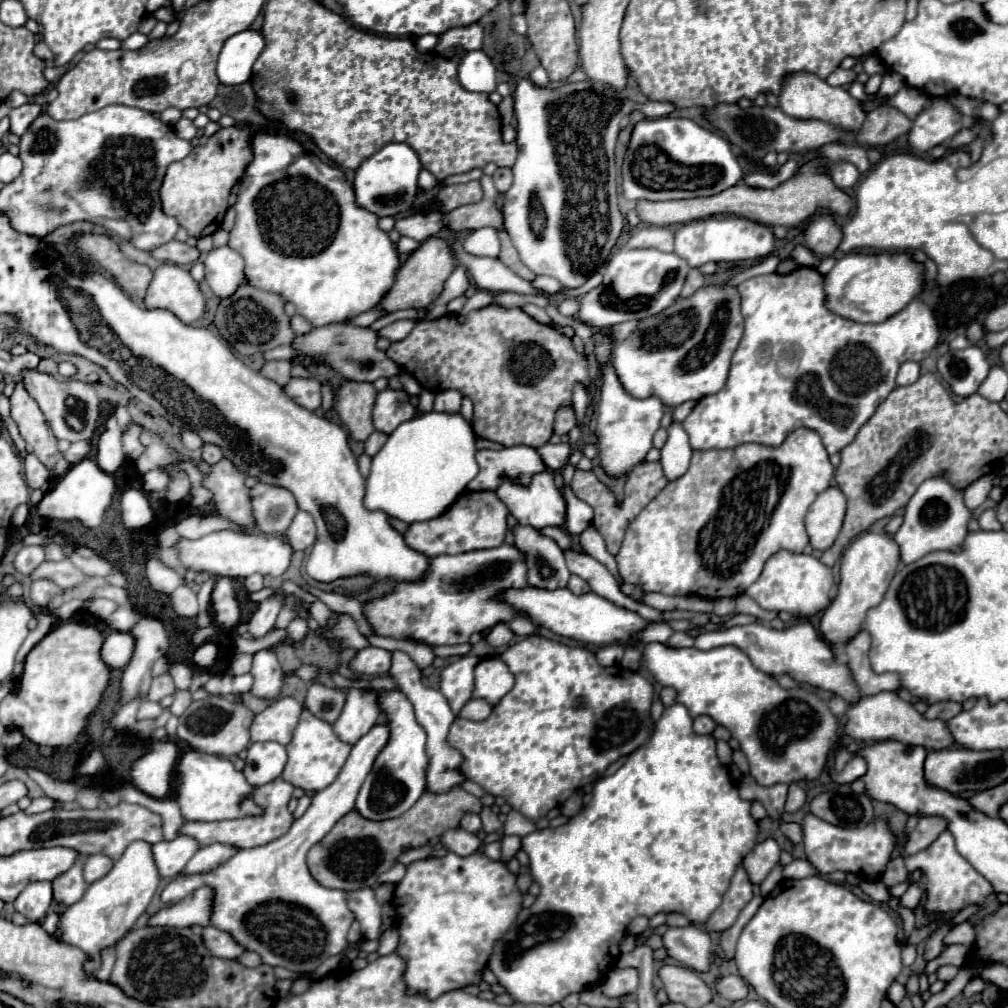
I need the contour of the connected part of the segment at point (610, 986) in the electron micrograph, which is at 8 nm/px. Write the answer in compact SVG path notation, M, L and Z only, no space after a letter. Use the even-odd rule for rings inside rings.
M612 968L602 982L602 990L610 998L632 994L636 990L636 968Z

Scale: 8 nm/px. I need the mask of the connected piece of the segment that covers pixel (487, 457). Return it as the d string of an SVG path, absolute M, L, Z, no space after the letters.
M526 444L500 450L478 450L476 460L480 472L468 484L468 490L496 490L502 482L530 486L532 476L546 470L538 450Z

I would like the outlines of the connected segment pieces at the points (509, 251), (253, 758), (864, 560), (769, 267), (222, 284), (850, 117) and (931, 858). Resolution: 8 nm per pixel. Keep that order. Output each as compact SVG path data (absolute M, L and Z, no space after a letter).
M500 232L498 236L500 236L500 242L502 242L502 250L500 250L500 256L498 256L502 260L502 264L506 264L512 272L516 272L518 276L522 276L524 280L534 280L536 276L516 256L516 248L512 246L512 242L508 238L508 232Z
M254 742L248 748L244 776L252 786L272 782L286 766L286 748L278 742Z
M866 532L850 542L850 546L846 548L840 560L838 596L826 608L820 620L820 634L824 634L824 638L830 644L848 642L852 636L856 636L862 630L866 612L882 602L888 582L896 574L898 562L900 562L900 550L888 532Z
M770 254L770 256L764 258L764 262L758 262L754 266L750 266L750 268L744 268L744 270L736 272L734 278L728 284L734 284L736 286L736 284L740 284L746 278L752 278L752 276L758 276L758 274L772 274L772 272L776 272L776 266L778 264L780 264L780 258L776 254Z
M220 246L208 252L204 256L204 266L206 282L210 290L220 298L232 296L238 286L246 284L244 260L230 246Z
M796 72L786 76L782 92L778 96L778 104L792 118L820 118L844 130L858 130L866 118L866 114L860 108L860 102L854 100L844 88L828 86L826 80L808 72Z
M942 832L930 848L926 848L926 850L918 852L916 856L912 856L910 862L914 862L918 870L922 870L922 878L918 882L924 884L924 888L928 892L928 898L926 898L926 910L928 912L962 910L970 904L982 904L984 898L994 892L990 882L984 876L980 876L968 864L968 860L964 860L958 854L958 850L952 842L952 834L948 834L948 832Z

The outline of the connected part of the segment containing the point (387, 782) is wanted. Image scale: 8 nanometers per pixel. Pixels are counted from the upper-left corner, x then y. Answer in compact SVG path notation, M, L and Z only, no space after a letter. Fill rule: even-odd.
M400 688L392 690L376 690L378 706L386 716L386 724L390 728L390 738L384 750L380 750L370 774L366 776L358 798L356 810L370 820L390 820L404 814L426 790L426 732L414 718L414 708L406 694Z

